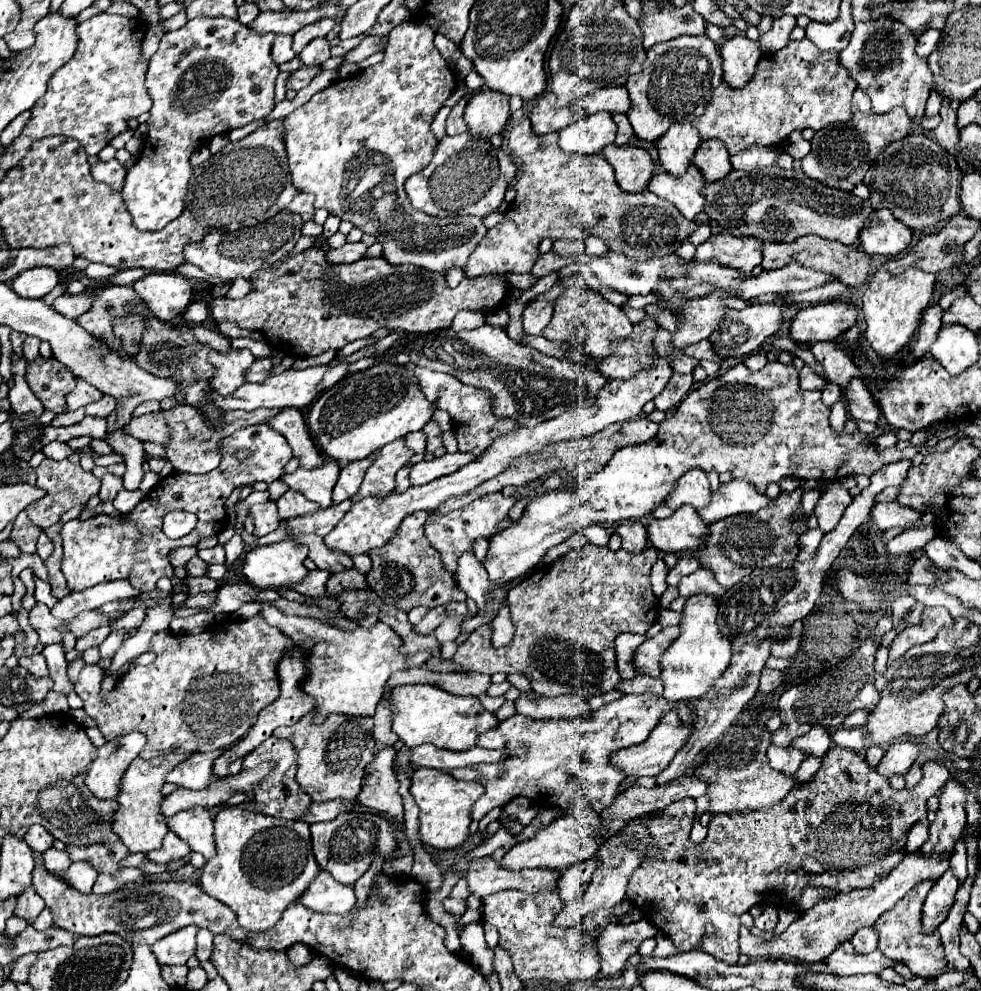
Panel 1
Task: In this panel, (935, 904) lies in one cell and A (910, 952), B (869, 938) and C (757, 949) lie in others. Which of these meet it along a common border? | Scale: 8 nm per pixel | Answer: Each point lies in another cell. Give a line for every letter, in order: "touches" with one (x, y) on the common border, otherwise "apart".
A: touches (921, 911)
B: apart
C: touches (941, 875)

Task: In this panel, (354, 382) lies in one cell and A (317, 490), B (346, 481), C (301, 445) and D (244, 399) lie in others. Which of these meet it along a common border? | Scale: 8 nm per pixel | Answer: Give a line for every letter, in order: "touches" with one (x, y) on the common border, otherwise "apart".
A: touches (334, 460)
B: touches (357, 459)
C: touches (312, 438)
D: touches (312, 402)

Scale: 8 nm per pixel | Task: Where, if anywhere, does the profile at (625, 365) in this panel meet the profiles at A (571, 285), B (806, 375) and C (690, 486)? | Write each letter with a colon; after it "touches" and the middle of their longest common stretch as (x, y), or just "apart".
A: touches (612, 347)
B: apart
C: apart

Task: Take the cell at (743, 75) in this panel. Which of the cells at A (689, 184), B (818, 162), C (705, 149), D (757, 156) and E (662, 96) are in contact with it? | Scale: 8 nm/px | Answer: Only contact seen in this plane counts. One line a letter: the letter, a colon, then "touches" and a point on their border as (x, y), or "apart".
A: apart
B: apart
C: apart
D: apart
E: touches (721, 61)

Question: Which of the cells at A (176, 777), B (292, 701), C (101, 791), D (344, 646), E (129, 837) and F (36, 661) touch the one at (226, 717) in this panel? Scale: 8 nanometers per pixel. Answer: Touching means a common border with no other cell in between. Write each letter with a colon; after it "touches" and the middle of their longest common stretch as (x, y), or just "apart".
A: touches (205, 752)
B: touches (266, 704)
C: touches (130, 732)
D: touches (278, 627)
E: touches (163, 754)
F: apart

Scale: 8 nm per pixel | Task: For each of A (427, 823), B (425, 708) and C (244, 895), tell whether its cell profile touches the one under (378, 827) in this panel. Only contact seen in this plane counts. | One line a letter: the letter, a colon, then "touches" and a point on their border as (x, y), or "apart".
A: apart
B: apart
C: touches (312, 849)

